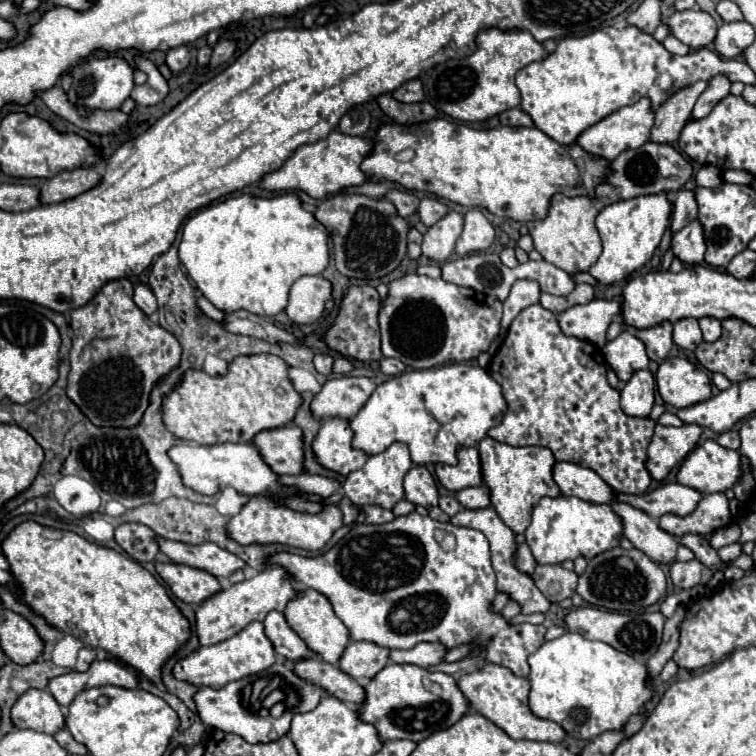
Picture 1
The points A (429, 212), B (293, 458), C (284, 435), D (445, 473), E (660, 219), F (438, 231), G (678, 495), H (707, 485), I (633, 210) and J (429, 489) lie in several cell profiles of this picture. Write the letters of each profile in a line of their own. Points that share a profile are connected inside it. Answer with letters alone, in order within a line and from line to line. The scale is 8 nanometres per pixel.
A
B C
D
E I
F
G
H
J

